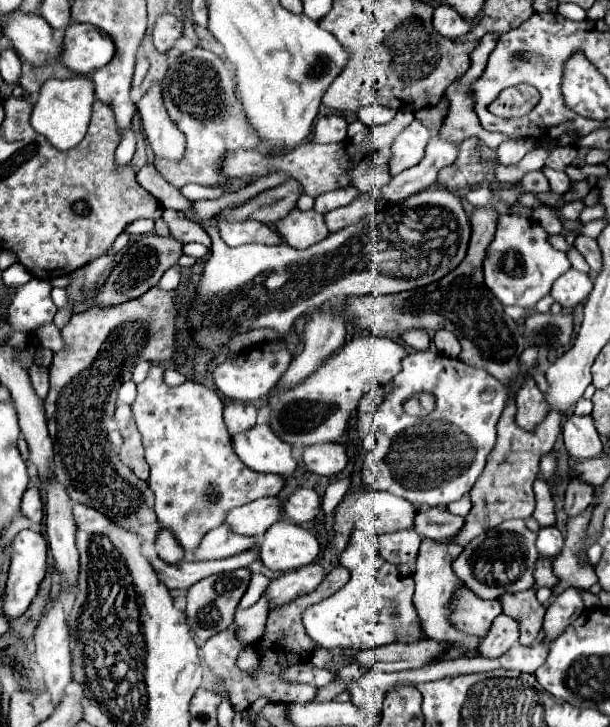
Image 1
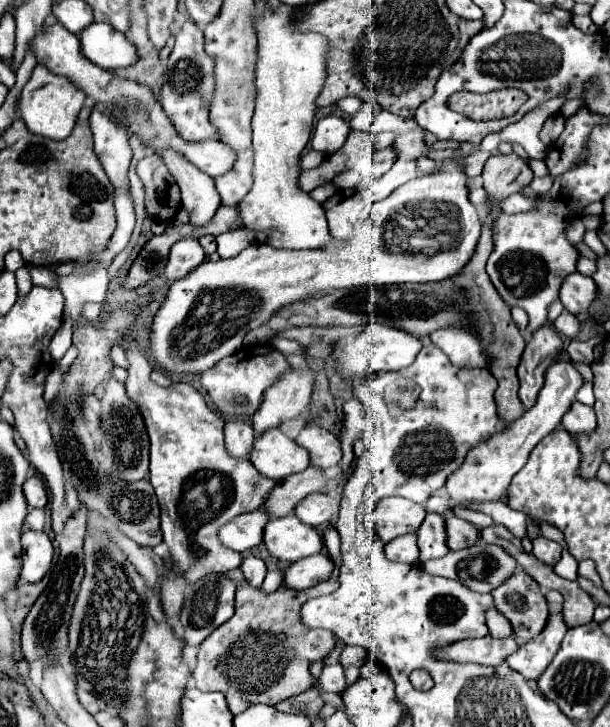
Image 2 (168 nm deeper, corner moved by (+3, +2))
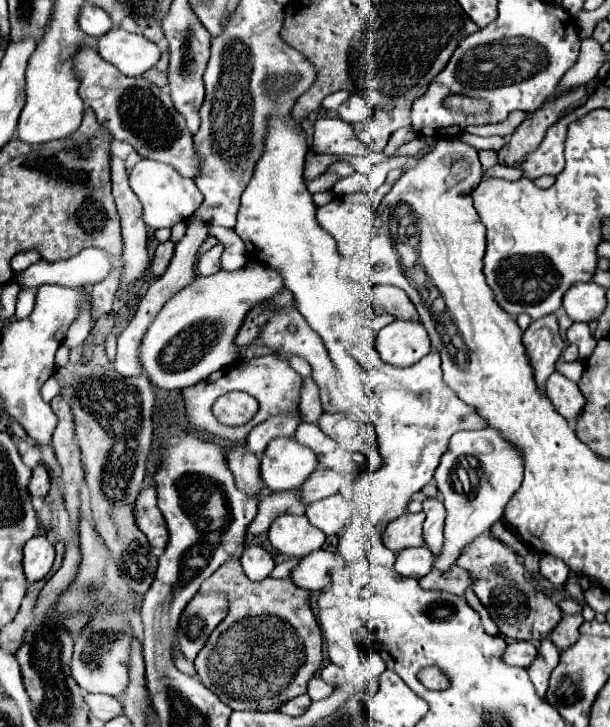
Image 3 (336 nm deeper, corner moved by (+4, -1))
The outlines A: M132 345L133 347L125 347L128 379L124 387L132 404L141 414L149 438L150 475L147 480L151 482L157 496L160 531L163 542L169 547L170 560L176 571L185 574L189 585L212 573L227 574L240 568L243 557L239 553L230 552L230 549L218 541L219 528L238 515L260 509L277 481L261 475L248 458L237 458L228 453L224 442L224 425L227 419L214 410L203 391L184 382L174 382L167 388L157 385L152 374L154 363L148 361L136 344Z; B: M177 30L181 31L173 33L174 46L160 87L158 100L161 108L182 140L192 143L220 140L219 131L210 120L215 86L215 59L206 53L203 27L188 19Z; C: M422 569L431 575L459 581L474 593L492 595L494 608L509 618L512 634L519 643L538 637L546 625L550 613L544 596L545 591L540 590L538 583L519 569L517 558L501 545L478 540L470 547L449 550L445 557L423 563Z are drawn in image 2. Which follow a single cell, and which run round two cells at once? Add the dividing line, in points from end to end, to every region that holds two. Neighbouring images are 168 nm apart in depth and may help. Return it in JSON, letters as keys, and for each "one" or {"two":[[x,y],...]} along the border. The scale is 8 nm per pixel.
{"A":"one","B":"one","C":{"two":[[518,569],[503,583],[489,593]]}}

